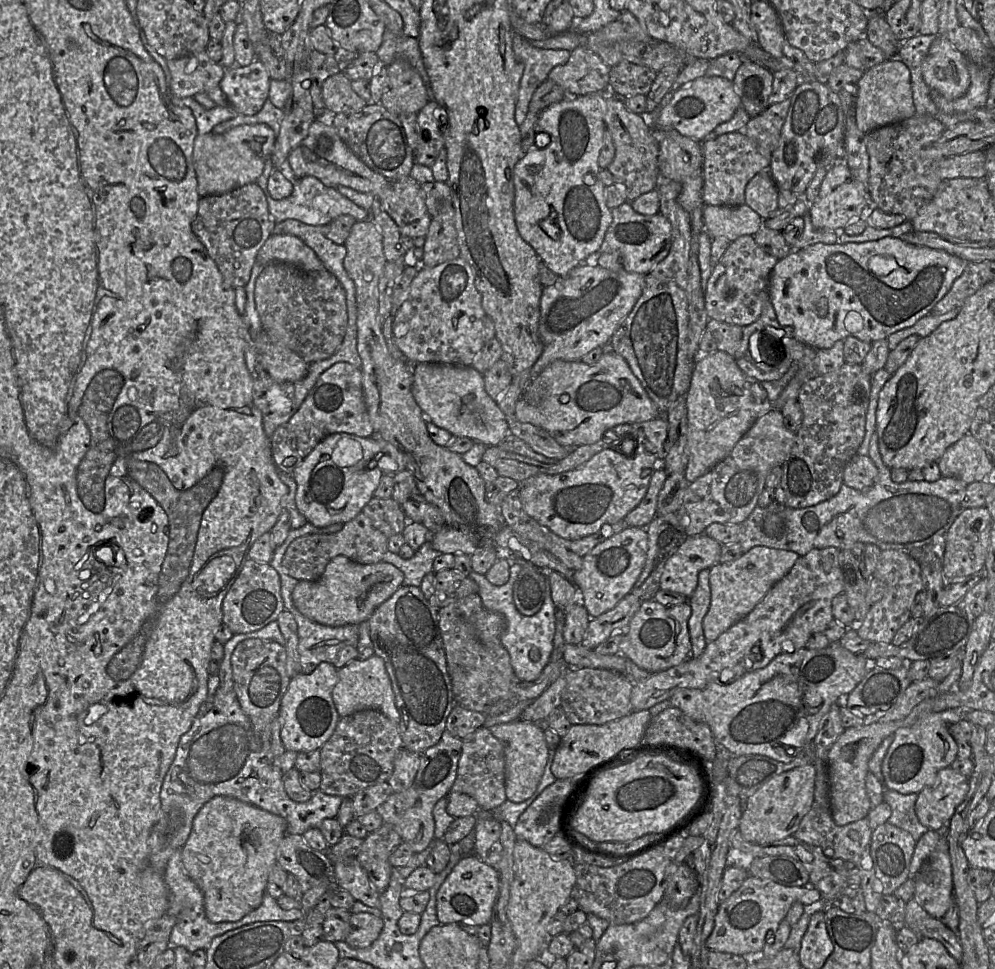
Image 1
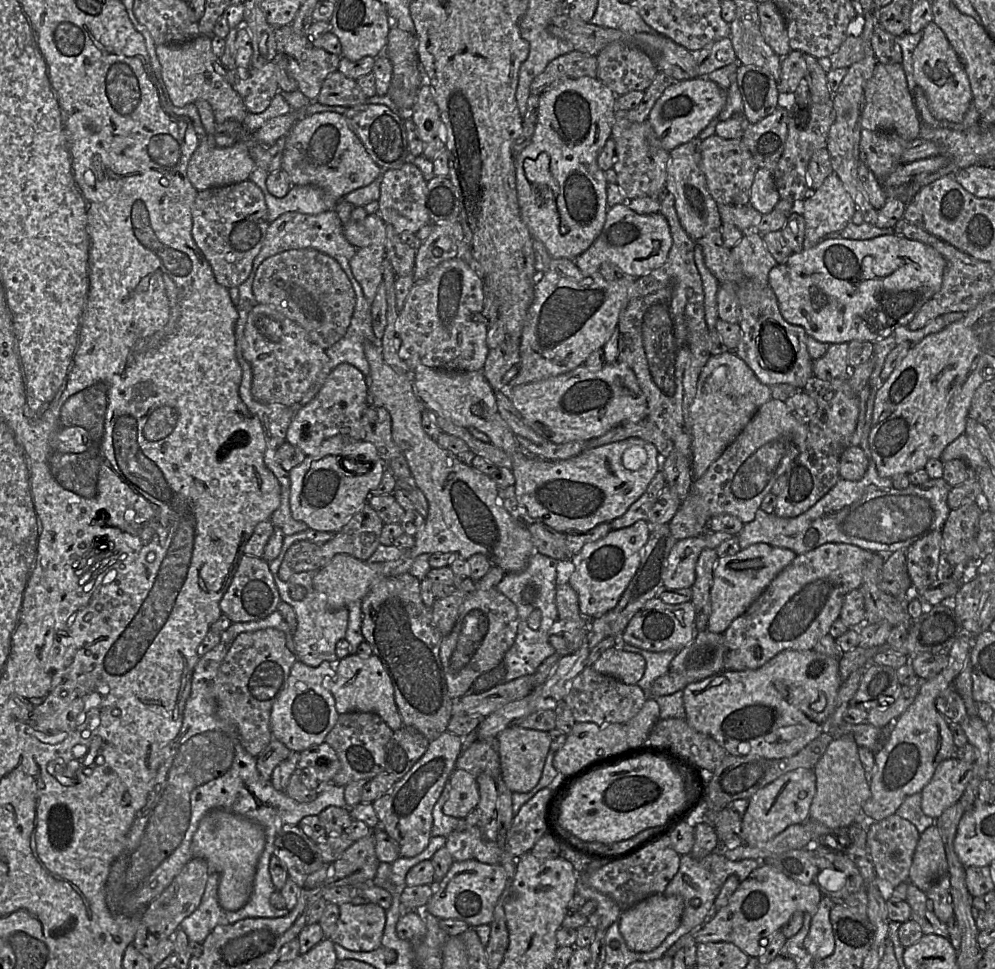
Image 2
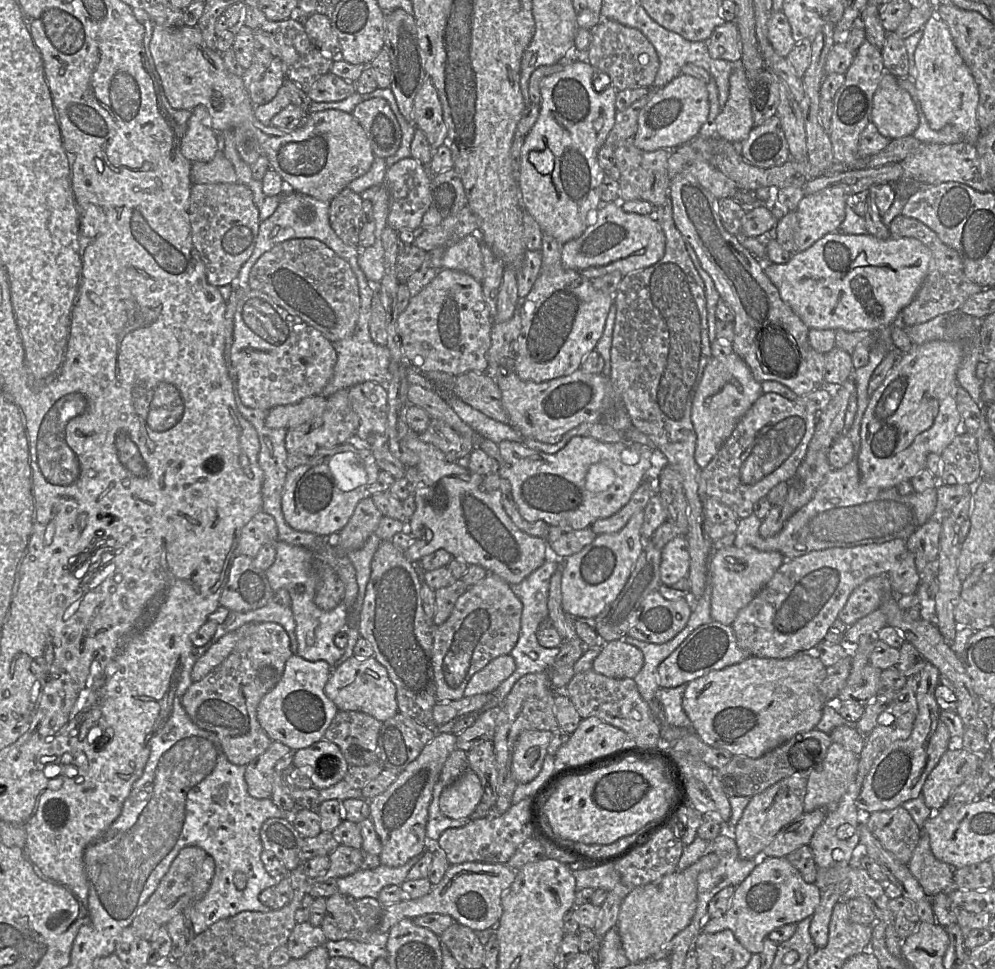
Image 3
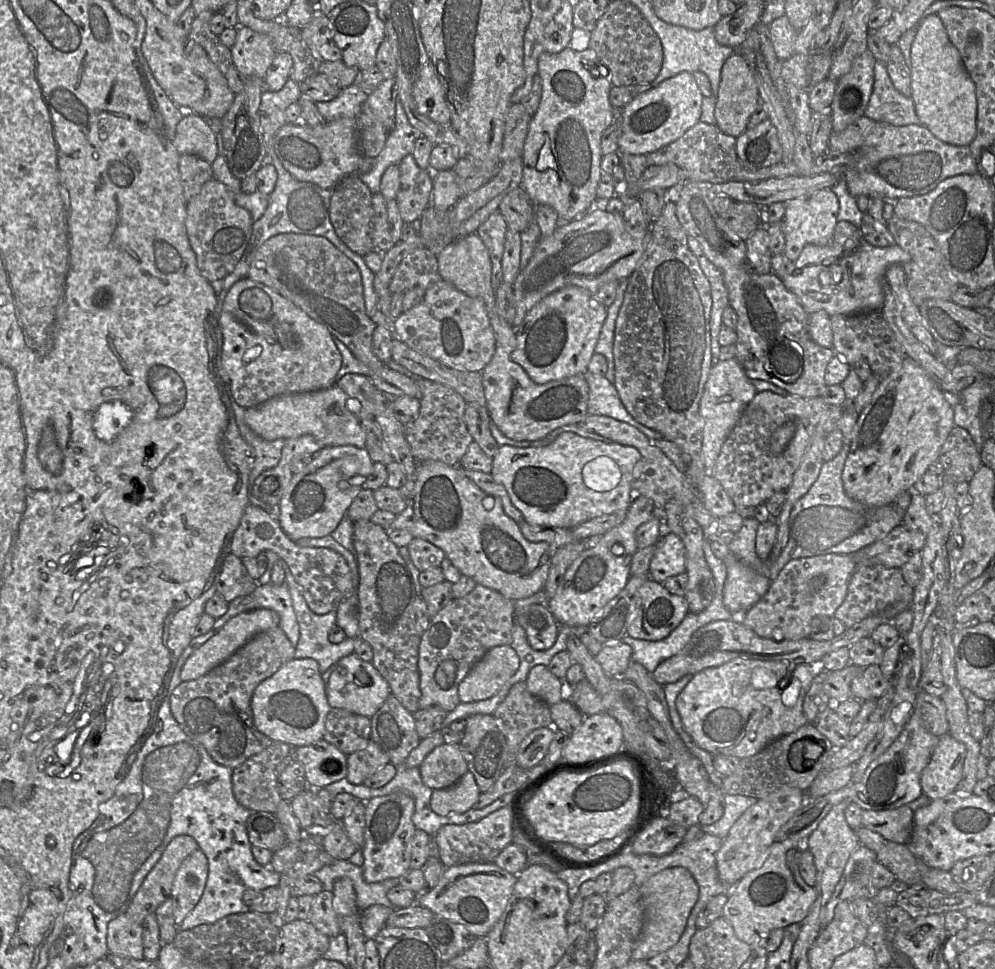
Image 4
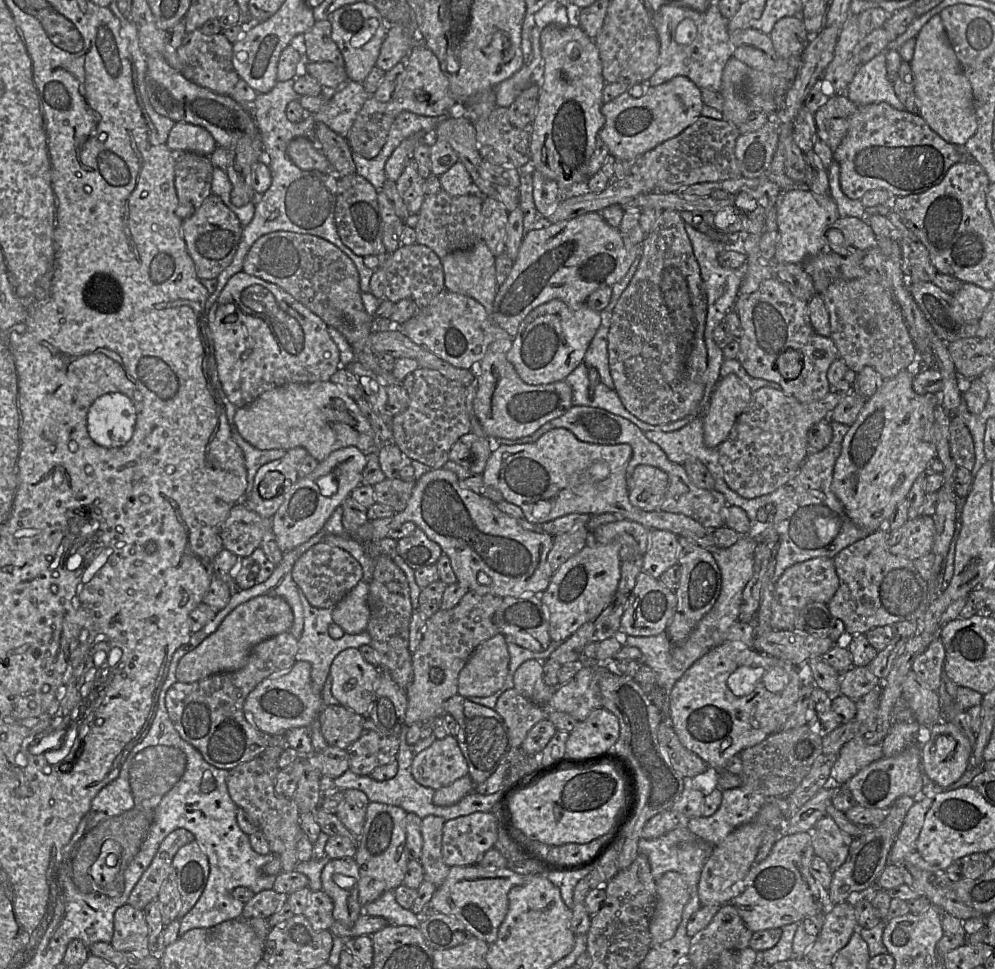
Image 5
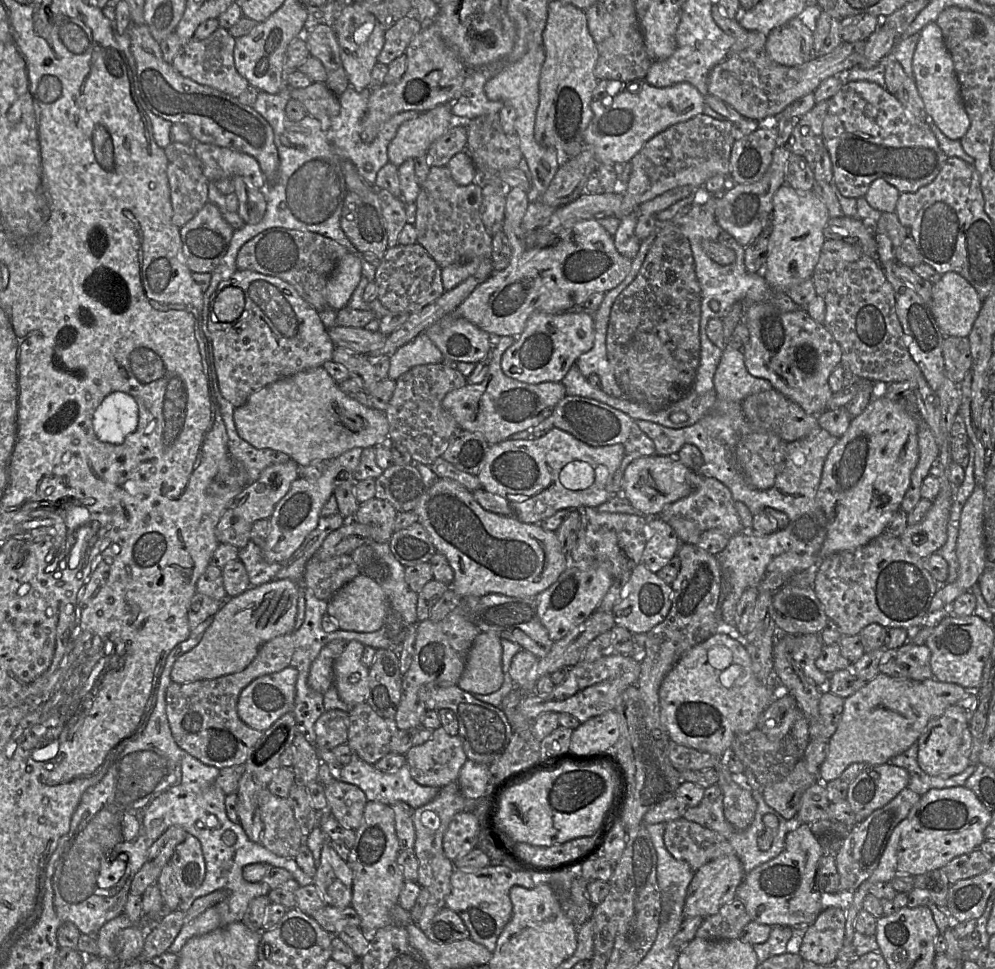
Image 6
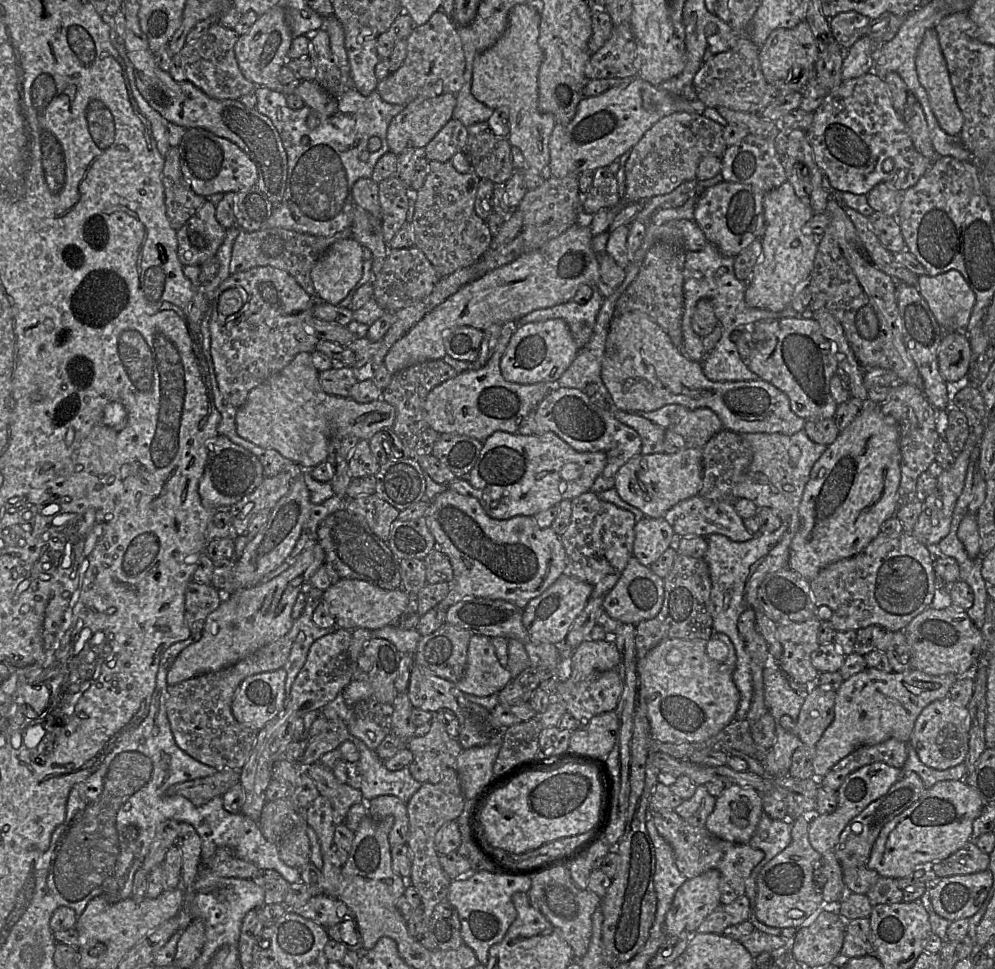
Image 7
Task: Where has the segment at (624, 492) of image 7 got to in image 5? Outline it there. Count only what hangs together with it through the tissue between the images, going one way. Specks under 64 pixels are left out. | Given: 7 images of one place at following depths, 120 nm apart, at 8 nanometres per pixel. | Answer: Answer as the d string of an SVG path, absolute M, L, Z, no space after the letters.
M638 465L632 474L629 500L644 511L659 511L666 499L668 476L659 468Z

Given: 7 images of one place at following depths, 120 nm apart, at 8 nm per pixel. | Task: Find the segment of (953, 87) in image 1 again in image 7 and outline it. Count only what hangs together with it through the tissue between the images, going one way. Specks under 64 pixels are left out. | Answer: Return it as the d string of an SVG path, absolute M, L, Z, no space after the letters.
M935 28L928 29L923 36L916 56L916 69L919 81L928 94L931 109L940 127L947 134L958 136L964 124L964 117L956 101L947 62L942 53L938 33Z

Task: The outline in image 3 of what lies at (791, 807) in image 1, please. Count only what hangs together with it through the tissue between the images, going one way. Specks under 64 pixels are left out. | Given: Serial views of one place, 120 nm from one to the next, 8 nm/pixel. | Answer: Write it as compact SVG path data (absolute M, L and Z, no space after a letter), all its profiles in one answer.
M786 777L765 791L751 797L741 819L730 832L736 842L741 859L754 859L769 845L778 832L804 813L804 799L807 791L807 778Z

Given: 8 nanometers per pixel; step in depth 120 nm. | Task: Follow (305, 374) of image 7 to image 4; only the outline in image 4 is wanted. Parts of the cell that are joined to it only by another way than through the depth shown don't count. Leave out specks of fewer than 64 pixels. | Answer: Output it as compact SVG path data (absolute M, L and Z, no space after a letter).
M336 385L327 389L276 396L245 410L248 427L267 441L312 435L327 446L366 448L366 433L358 416L347 407L346 393Z

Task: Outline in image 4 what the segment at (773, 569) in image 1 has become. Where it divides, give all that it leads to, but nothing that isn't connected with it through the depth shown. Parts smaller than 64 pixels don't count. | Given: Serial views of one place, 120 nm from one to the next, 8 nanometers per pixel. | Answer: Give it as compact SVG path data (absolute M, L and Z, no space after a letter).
M710 537L710 545L727 568L723 589L725 607L732 614L746 613L765 595L772 581L742 563L718 537Z

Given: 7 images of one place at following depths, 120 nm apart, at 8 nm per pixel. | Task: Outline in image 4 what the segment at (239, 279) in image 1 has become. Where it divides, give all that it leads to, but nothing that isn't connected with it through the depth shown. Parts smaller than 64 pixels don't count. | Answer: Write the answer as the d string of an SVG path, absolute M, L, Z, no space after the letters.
M216 179L207 181L186 205L186 231L200 274L209 282L222 280L243 256L253 228L251 214L235 202L234 193Z

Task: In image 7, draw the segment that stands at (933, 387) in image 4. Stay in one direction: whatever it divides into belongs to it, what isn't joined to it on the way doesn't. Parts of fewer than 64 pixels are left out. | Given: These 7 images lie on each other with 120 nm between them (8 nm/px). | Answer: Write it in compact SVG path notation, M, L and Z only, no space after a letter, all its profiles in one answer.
M865 402L854 421L814 464L799 508L800 528L790 546L789 567L813 581L827 565L853 557L863 551L880 533L885 521L896 517L899 509L901 452L896 421L882 413L880 405Z

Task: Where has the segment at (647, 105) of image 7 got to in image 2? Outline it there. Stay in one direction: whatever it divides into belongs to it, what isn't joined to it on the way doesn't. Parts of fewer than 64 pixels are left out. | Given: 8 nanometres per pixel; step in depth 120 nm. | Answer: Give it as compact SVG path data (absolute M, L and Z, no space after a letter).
M707 78L674 82L663 92L649 113L650 122L662 147L668 152L697 138L701 131L717 117L727 102L727 90Z

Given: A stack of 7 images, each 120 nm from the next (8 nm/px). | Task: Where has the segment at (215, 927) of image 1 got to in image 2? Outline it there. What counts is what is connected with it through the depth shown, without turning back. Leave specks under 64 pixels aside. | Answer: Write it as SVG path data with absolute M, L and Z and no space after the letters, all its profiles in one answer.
M203 655L199 658L192 675L192 681L191 681L191 694L186 702L184 714L183 714L183 722L181 729L177 735L177 737L168 745L168 747L165 749L163 761L157 771L156 777L154 779L151 791L149 792L148 799L146 805L140 810L140 812L137 814L130 830L127 835L127 840L124 846L124 849L120 853L120 855L115 859L115 861L112 863L109 874L106 880L105 884L105 901L106 905L111 912L111 914L117 918L124 918L124 917L130 917L136 914L140 914L144 911L144 909L148 906L148 904L154 900L156 897L158 897L173 881L173 879L181 872L183 867L186 865L186 863L193 858L192 857L192 851L191 851L191 844L193 836L198 828L198 825L201 821L201 819L212 809L215 808L221 808L225 811L228 811L230 813L233 813L235 815L247 818L249 820L252 820L259 825L261 825L265 831L266 835L266 844L264 851L258 861L257 868L256 868L256 874L255 879L253 883L253 891L250 896L249 901L245 906L243 906L241 909L236 911L227 911L223 909L218 901L218 885L219 885L219 876L215 872L209 872L207 882L205 885L205 889L200 901L199 906L196 908L194 912L192 912L189 916L187 916L183 921L180 923L179 929L185 932L185 934L188 937L189 941L194 941L198 943L203 943L203 941L206 939L206 937L213 931L213 929L217 926L223 926L235 923L239 920L245 919L245 918L254 918L254 917L265 917L265 918L277 918L277 917L283 917L286 916L289 911L284 909L278 909L271 905L270 903L270 896L272 893L276 890L275 886L271 880L271 876L269 873L269 861L271 856L273 855L274 850L274 840L277 835L277 833L281 830L281 828L285 825L296 825L306 816L318 816L324 809L326 809L329 806L336 806L336 807L346 807L345 799L344 799L344 787L337 786L333 783L330 783L328 785L322 785L321 789L317 791L317 797L309 803L298 803L295 800L291 799L285 792L277 791L270 783L270 781L265 781L261 778L261 776L258 773L257 767L256 767L256 758L250 755L245 748L243 747L241 743L241 739L239 736L239 733L237 729L220 719L216 713L216 706L215 706L215 700L212 693L212 681L217 675L218 669L220 667L221 663L218 660L212 660L212 658L207 658L207 655Z

